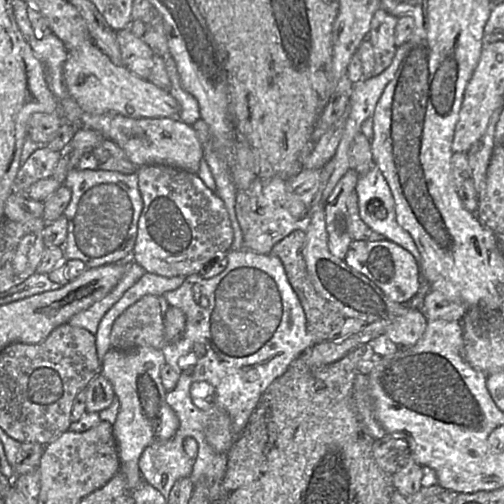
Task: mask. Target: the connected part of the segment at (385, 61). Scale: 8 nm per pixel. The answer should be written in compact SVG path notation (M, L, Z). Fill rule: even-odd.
M380 7L373 15L367 38L374 51L374 68L372 76L382 73L391 64L397 46L395 44L395 27L397 17Z

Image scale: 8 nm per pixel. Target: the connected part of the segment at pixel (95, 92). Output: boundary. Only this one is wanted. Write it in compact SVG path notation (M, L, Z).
M91 40L68 51L63 66L67 93L87 114L118 113L128 118L177 118L179 104L168 92L143 79L124 65L117 65Z

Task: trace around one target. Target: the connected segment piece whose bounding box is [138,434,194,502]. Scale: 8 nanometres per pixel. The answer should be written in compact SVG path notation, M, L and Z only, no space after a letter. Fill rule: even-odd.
M176 437L164 442L154 443L146 447L139 458L139 469L142 478L148 484L157 489L168 502L170 491L174 483L184 477L189 477L192 473L194 460L191 459L187 453L183 453L181 442L176 443ZM154 459L161 461L161 467L155 468L153 465Z

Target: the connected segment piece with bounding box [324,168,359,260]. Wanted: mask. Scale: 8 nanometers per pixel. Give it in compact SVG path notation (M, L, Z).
M349 169L339 180L324 205L328 249L332 255L345 259L351 242L347 199L357 186L359 174Z

